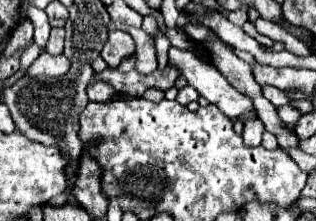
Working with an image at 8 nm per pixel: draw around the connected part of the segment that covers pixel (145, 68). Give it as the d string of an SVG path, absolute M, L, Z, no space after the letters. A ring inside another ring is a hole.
M112 22L110 26L126 30L126 32L132 34L132 38L136 42L136 70L140 74L152 74L158 64L156 64L156 50L154 50L154 44L152 44L150 36L140 28L126 28L118 22Z

